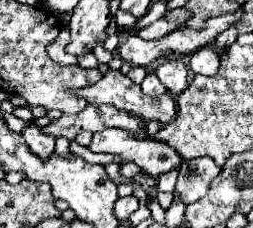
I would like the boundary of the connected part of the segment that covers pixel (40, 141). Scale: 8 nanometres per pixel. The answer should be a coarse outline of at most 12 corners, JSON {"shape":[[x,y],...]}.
{"shape":[[30,126],[22,132],[28,148],[40,158],[54,156],[56,138]]}

